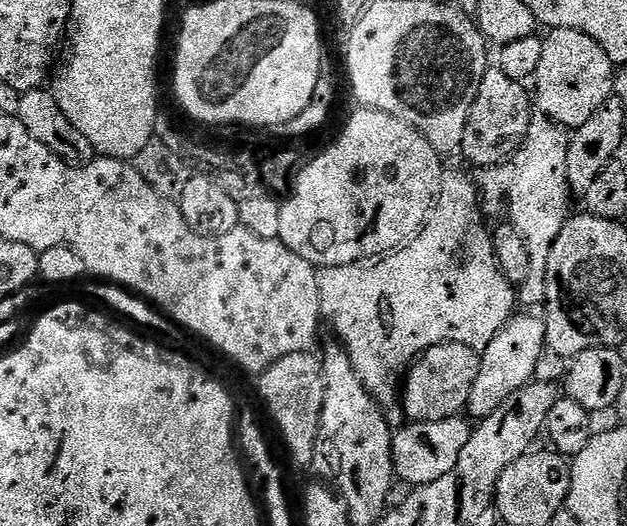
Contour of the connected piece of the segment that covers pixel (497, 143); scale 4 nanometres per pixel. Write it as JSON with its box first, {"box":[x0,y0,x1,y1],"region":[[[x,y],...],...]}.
{"box":[460,65,532,169],"region":[[[497,65],[487,66],[476,101],[472,101],[472,109],[468,113],[468,125],[464,125],[464,141],[460,148],[460,155],[472,166],[477,169],[498,167],[522,146],[532,118],[532,95],[524,88],[521,82],[502,73]]]}

